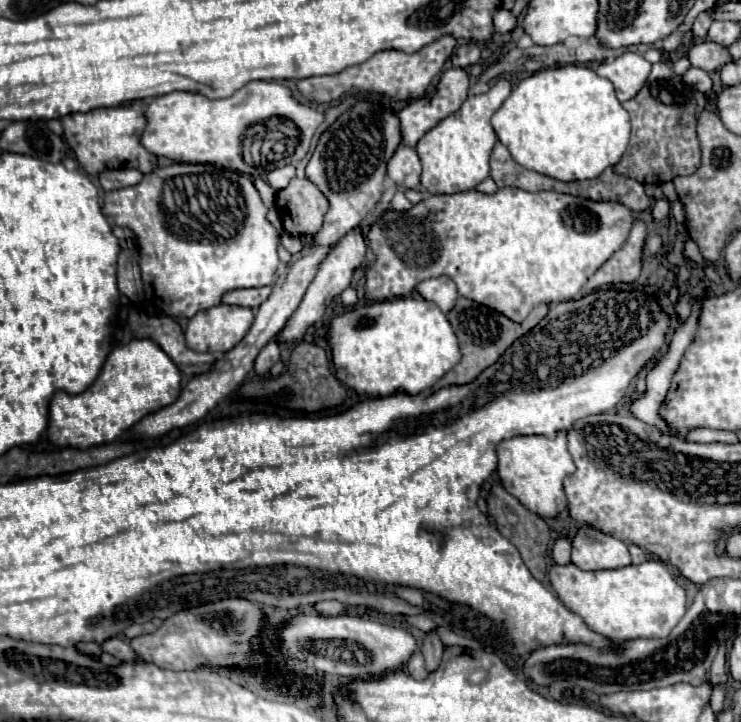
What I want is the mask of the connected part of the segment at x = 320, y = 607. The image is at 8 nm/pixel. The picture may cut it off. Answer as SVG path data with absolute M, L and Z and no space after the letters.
M328 600L328 602L316 602L314 608L316 608L316 612L320 612L320 614L324 614L324 616L338 616L338 614L344 612L346 606L344 606L342 602Z

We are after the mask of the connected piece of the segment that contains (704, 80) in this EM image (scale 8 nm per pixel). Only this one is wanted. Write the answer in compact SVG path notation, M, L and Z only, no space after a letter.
M688 68L688 72L684 74L684 82L698 92L710 92L712 90L712 80L710 80L708 72L704 72L700 68Z

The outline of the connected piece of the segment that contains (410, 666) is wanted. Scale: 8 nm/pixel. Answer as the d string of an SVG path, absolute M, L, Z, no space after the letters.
M416 652L416 654L410 658L410 662L406 664L406 670L408 670L408 674L410 674L412 678L416 678L416 680L424 680L424 678L428 676L428 670L426 670L426 666L424 666L424 656L422 656L420 652Z

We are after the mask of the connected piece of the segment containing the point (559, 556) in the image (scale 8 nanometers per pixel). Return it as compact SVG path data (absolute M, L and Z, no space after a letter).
M558 538L552 548L552 558L558 564L568 564L570 562L570 540L568 538Z

